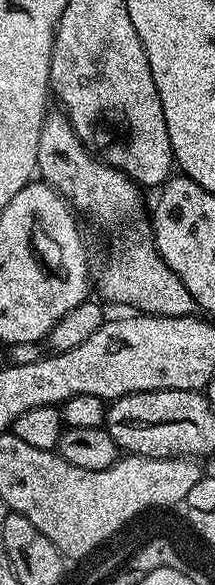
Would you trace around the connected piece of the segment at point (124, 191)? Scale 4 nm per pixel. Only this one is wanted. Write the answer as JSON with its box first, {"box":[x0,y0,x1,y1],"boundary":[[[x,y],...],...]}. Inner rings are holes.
{"box":[36,111,198,317],"boundary":[[[52,111],[49,112],[48,116],[44,118],[44,126],[42,127],[42,135],[38,139],[38,163],[36,164],[38,170],[39,180],[43,181],[44,184],[48,185],[52,189],[56,189],[68,200],[68,204],[76,210],[77,214],[89,217],[96,225],[101,225],[104,229],[109,229],[112,232],[112,250],[108,253],[108,258],[104,261],[104,266],[100,269],[100,274],[95,274],[94,277],[94,289],[98,294],[99,300],[104,303],[113,301],[116,305],[129,305],[129,310],[139,311],[144,315],[151,315],[154,317],[191,317],[197,312],[198,306],[194,298],[190,295],[190,291],[186,287],[186,283],[182,283],[182,279],[174,271],[170,271],[170,267],[162,259],[162,255],[156,250],[156,242],[152,239],[152,227],[149,218],[146,216],[146,209],[144,213],[144,197],[142,194],[141,186],[137,185],[132,178],[128,177],[122,171],[118,171],[114,167],[110,167],[105,161],[100,160],[95,153],[88,150],[83,143],[78,139],[78,135],[74,131],[74,127],[68,122],[67,117],[64,116],[63,112]]]}

